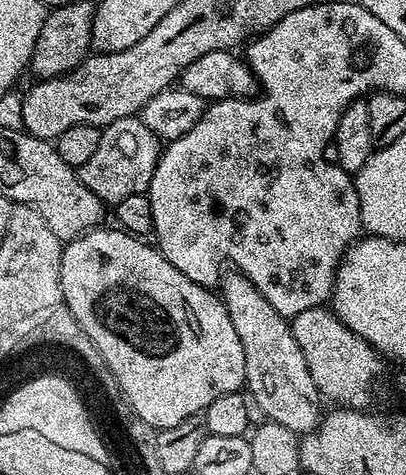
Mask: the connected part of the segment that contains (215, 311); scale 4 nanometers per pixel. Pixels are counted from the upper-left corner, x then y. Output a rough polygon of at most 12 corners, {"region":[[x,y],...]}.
{"region":[[120,229],[64,244],[64,305],[152,429],[241,391],[220,298]]}

